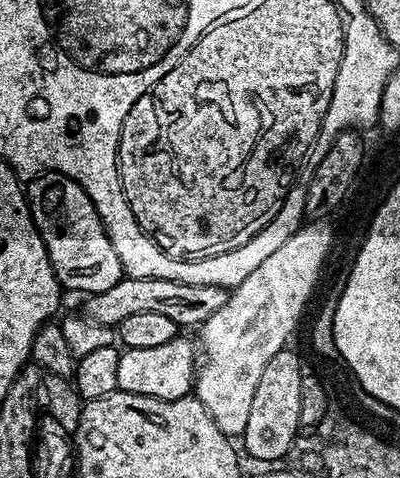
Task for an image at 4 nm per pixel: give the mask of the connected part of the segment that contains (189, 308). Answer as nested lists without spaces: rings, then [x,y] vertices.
[[[120,278],[114,288],[106,288],[106,292],[89,294],[83,299],[84,309],[82,314],[91,322],[108,327],[118,327],[126,316],[134,316],[138,312],[155,312],[174,320],[178,328],[192,326],[198,328],[222,304],[226,304],[229,291],[217,286],[206,286],[204,284],[182,284],[174,280],[158,280],[157,278]]]

